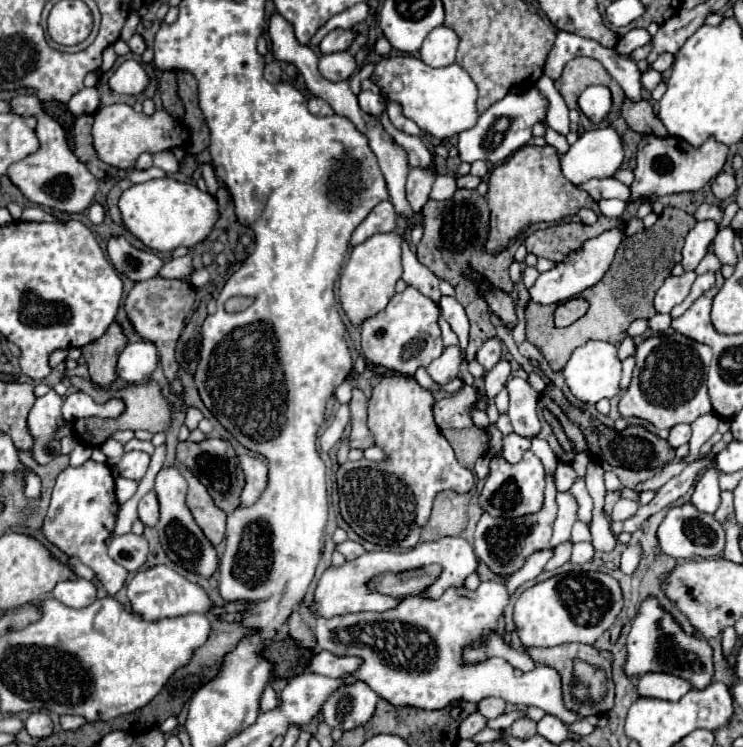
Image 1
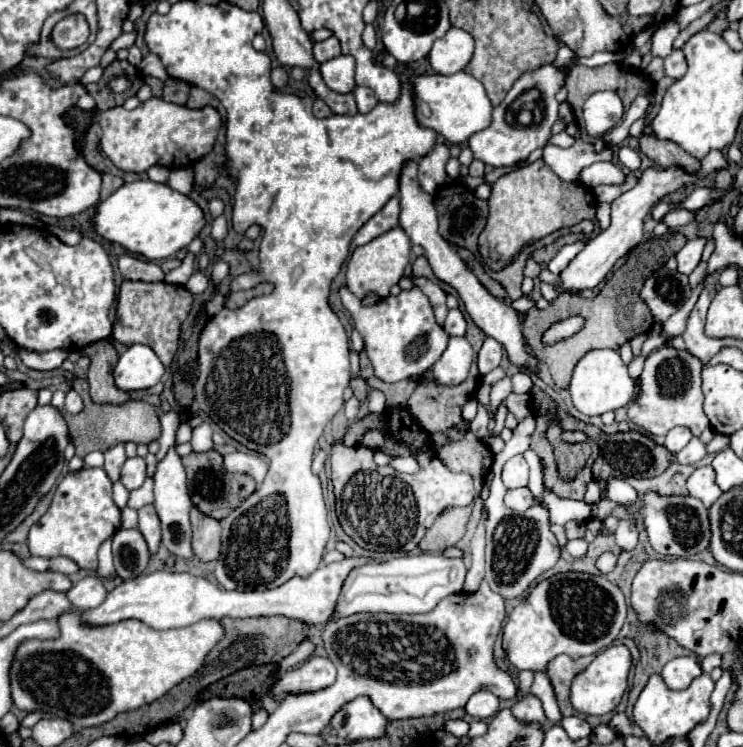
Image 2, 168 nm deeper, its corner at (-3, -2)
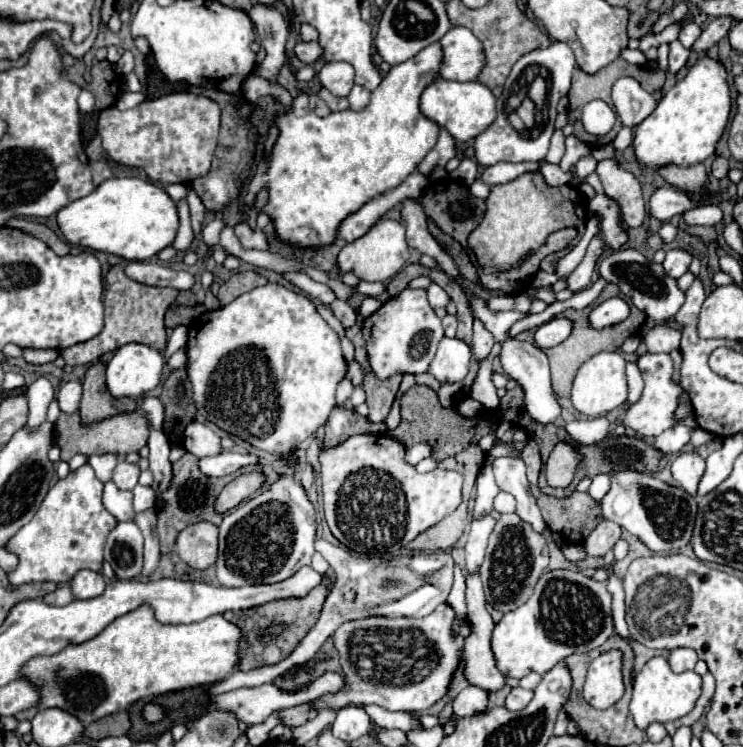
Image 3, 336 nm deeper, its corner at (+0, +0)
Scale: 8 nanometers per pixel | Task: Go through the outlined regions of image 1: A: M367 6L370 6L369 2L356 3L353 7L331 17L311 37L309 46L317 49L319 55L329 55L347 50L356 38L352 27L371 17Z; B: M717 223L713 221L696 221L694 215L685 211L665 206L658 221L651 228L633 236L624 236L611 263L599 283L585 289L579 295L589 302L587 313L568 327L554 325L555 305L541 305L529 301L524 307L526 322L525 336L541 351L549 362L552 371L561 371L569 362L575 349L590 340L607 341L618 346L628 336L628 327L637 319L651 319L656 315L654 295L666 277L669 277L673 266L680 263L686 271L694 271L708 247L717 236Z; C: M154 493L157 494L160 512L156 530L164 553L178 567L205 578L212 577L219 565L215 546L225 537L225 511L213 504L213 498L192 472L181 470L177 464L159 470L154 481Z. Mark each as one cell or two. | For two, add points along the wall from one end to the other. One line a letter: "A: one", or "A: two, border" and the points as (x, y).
A: two, border (351, 30), (344, 28), (331, 30), (318, 43), (317, 48)
B: two, border (698, 222), (686, 234), (680, 250), (680, 262)
C: two, border (182, 470), (181, 472), (187, 483), (185, 504), (204, 537), (214, 546)

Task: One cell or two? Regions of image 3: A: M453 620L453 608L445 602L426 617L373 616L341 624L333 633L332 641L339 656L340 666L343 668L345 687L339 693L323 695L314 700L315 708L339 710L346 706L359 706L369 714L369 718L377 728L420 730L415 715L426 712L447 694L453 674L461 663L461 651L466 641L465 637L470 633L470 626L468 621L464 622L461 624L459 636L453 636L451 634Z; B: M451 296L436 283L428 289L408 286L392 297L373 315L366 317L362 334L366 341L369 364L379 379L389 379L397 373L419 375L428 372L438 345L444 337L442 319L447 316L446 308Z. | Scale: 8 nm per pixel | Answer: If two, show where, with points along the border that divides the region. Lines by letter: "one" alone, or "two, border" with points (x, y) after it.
A: two, border (357, 705), (377, 704), (388, 710), (410, 711), (414, 715)
B: two, border (426, 289), (428, 303), (441, 319)

